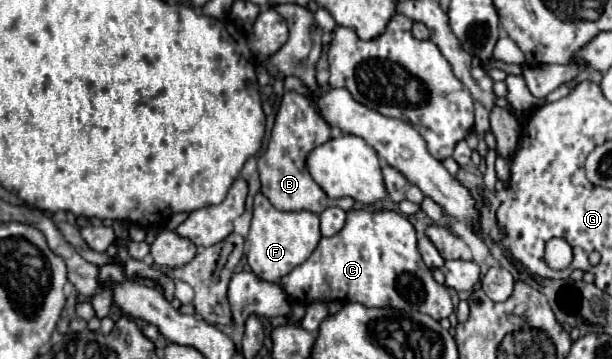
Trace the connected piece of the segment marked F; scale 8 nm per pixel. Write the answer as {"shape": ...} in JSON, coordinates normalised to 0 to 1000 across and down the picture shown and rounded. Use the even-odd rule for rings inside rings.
{"shape":[[[418,538],[415,549],[415,599],[405,649],[405,738],[408,749],[431,783],[451,788],[458,772],[471,766],[480,744],[497,733],[507,705],[516,694],[523,655],[523,610],[516,593],[487,588],[487,593],[464,593],[448,582],[448,571],[428,543]]]}

